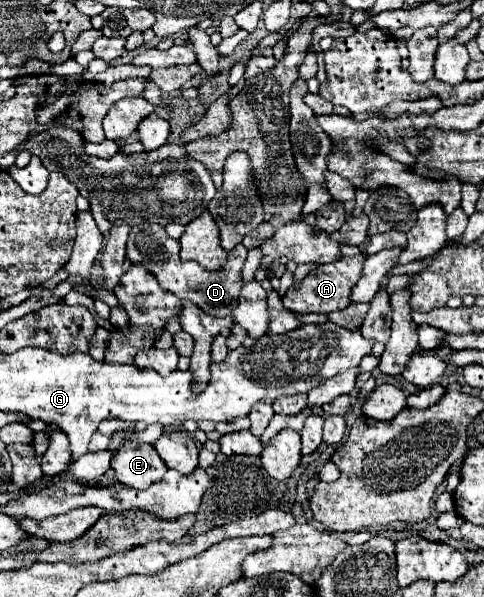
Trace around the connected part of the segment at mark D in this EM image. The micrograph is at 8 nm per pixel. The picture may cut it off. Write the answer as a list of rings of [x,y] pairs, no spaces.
[[[143,222],[139,226],[131,228],[129,240],[127,240],[127,258],[133,264],[141,264],[145,266],[145,270],[149,270],[149,274],[153,274],[159,282],[159,286],[163,290],[169,290],[173,294],[177,294],[181,300],[187,300],[195,306],[199,306],[205,314],[215,316],[215,318],[223,318],[229,316],[237,304],[243,280],[241,280],[241,270],[247,258],[247,248],[241,244],[237,246],[237,250],[233,250],[225,262],[225,266],[221,266],[219,270],[201,270],[199,272],[199,264],[197,262],[181,262],[179,258],[179,242],[175,242],[171,236],[167,236],[165,228],[161,228],[159,224],[149,224]]]

